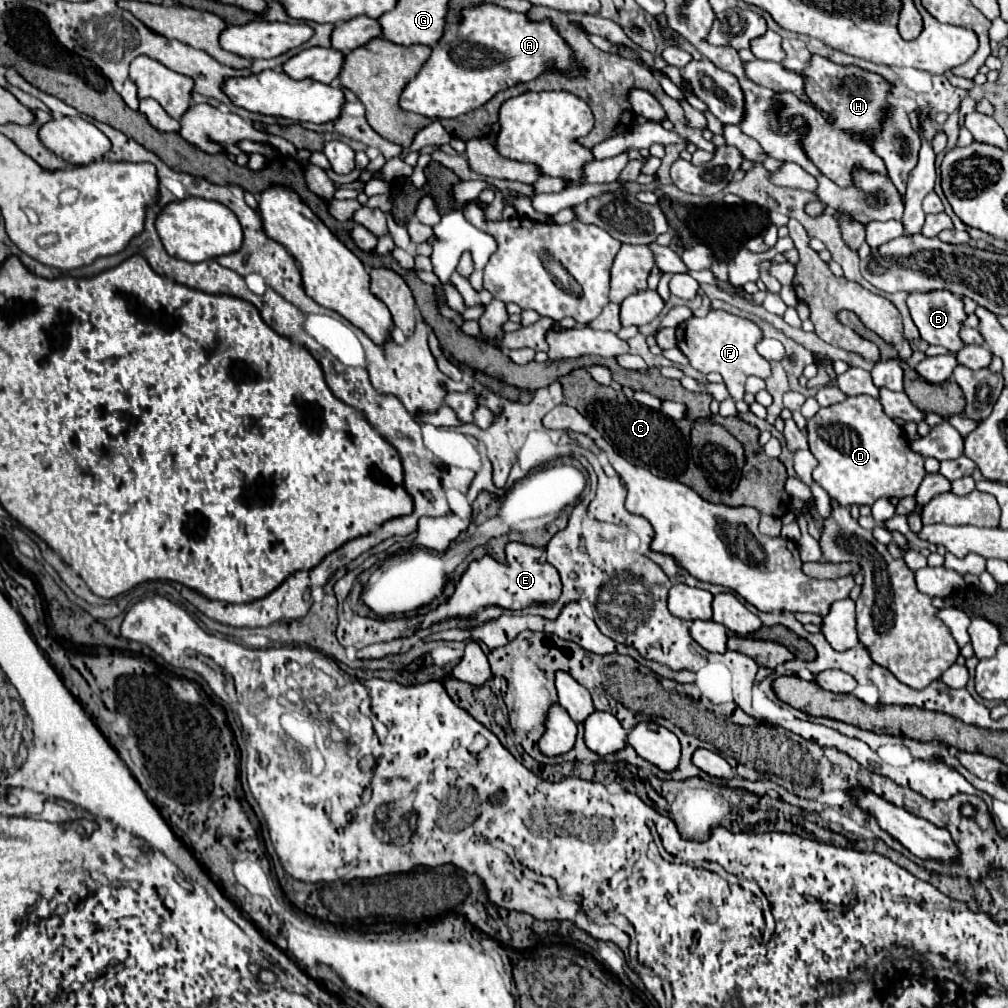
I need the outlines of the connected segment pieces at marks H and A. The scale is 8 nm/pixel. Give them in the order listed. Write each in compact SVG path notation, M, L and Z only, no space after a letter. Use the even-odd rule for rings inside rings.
M812 54L810 60L796 68L794 72L804 78L804 96L808 100L800 100L792 92L776 92L774 100L778 106L778 134L788 134L792 128L792 118L802 116L806 122L806 132L802 134L802 148L806 156L814 162L814 166L828 176L838 186L852 186L854 168L868 170L872 174L888 174L884 160L874 154L872 142L882 130L882 122L888 116L890 102L888 96L892 92L892 84L884 80L880 74L868 72L860 66L842 66ZM858 132L862 140L854 140L852 134Z
M482 2L478 6L464 8L460 14L462 14L462 20L456 28L456 32L444 30L442 38L432 46L432 54L426 60L426 64L420 68L416 78L412 78L400 92L398 102L400 102L402 110L416 112L416 114L422 114L428 118L440 118L440 120L458 118L458 116L472 112L472 110L480 108L482 104L486 104L496 92L506 90L520 82L530 82L548 70L556 70L556 72L564 74L566 78L578 78L578 76L586 74L586 68L578 64L570 44L560 36L560 32L548 18L530 20L522 12L514 12L514 10L502 8L492 2Z

